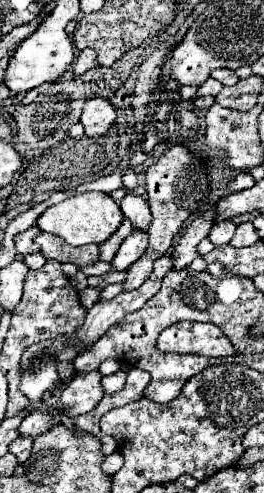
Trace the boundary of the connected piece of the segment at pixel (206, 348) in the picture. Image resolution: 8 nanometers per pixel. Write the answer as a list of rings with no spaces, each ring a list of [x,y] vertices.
[[[176,322],[158,338],[160,352],[202,354],[202,356],[232,356],[234,346],[222,330],[204,322]]]

